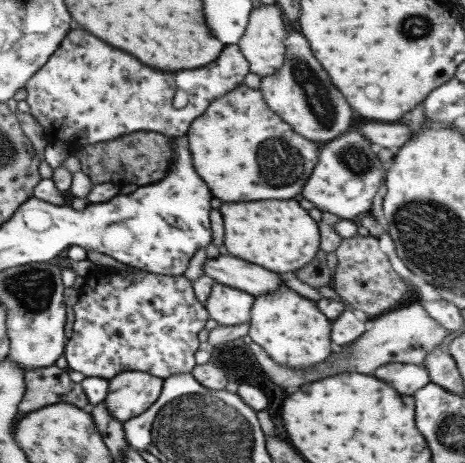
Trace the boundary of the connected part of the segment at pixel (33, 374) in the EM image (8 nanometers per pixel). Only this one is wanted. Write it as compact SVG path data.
M55 365L24 370L25 397L21 398L17 411L29 413L53 403L71 403L87 413L91 405L80 383L71 382L68 373L68 369L59 369Z

